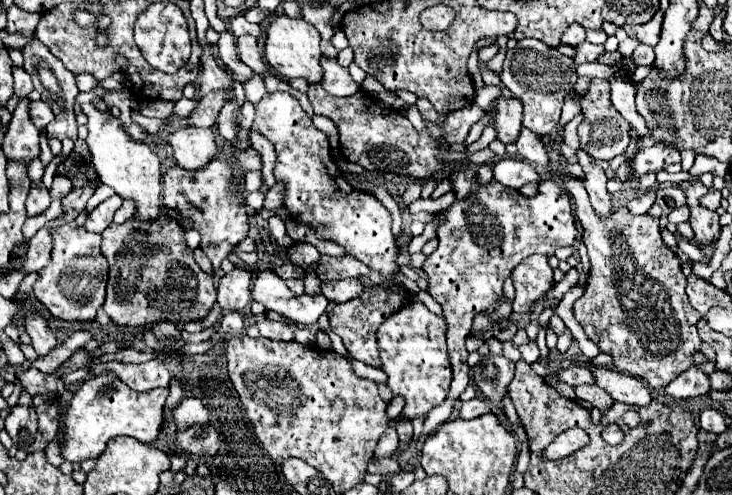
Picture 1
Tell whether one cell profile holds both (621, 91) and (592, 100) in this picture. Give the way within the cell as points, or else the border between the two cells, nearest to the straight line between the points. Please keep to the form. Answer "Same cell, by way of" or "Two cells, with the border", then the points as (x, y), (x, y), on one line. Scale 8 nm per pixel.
Two cells, with the border (609, 80), (611, 84), (612, 104), (615, 106), (615, 109), (618, 110), (618, 112), (620, 112), (620, 114), (631, 124), (631, 126)

